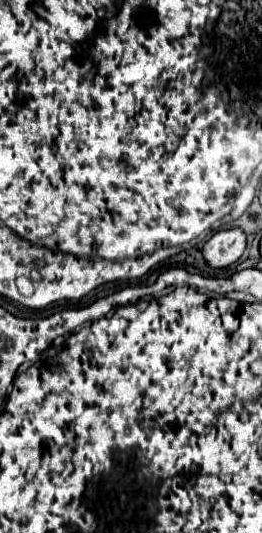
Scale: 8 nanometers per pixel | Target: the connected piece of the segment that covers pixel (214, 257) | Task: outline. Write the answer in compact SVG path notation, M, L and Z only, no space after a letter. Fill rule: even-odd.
M230 227L214 233L202 247L204 259L210 267L228 267L242 257L246 249L246 235L240 227Z

